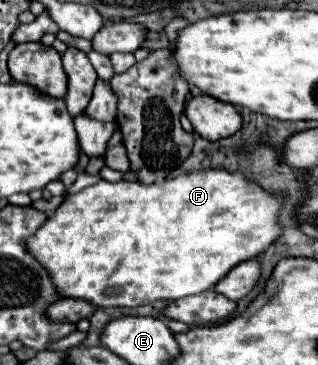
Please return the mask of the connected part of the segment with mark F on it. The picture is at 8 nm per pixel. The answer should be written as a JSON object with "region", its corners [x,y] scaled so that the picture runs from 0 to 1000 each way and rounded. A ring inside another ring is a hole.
{"region":[[[651,466],[651,471],[601,471],[601,477],[575,477],[563,488],[525,493],[519,504],[431,504],[431,499],[330,499],[311,493],[292,510],[261,515],[242,532],[211,537],[186,570],[148,592],[148,603],[123,619],[123,630],[85,652],[85,690],[97,690],[97,701],[110,701],[110,712],[123,712],[123,723],[135,734],[148,734],[148,745],[167,756],[160,773],[173,778],[173,795],[192,816],[242,816],[242,822],[267,822],[305,844],[437,844],[462,827],[481,822],[563,822],[582,811],[607,811],[607,805],[632,805],[657,789],[670,789],[701,756],[714,756],[714,745],[770,712],[802,707],[808,696],[821,696],[827,685],[840,685],[846,668],[858,668],[877,647],[884,647],[884,625],[871,619],[871,581],[877,581],[877,542],[846,537],[821,510],[789,504],[783,493],[770,493],[752,471],[689,471],[689,466]]]}

